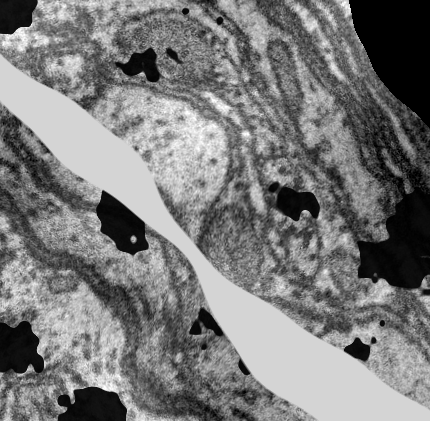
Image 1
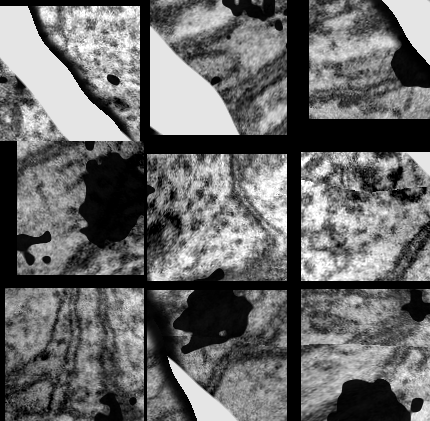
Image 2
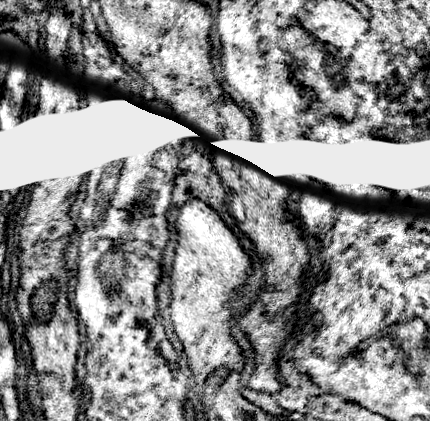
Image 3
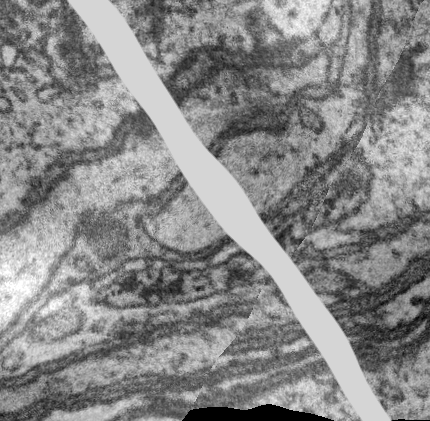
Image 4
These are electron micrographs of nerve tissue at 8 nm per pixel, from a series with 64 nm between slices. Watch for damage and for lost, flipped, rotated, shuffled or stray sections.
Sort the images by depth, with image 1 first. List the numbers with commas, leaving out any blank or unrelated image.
1, 4, 2, 3

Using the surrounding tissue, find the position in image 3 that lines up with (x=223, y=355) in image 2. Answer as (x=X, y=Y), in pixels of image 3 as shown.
(x=274, y=261)

